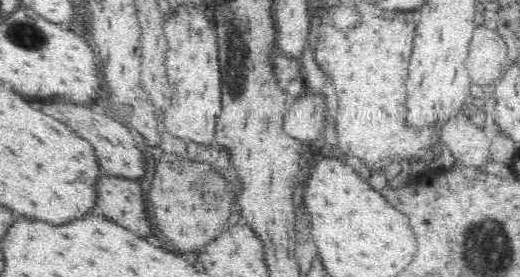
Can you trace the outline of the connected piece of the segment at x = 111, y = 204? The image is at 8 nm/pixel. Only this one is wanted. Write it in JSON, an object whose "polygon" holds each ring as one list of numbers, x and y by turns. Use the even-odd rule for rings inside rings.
{"polygon":[[100,177,96,183,96,207,110,215,110,221,130,229,136,235,148,235,152,229,147,203,142,198,142,187,132,179]]}

